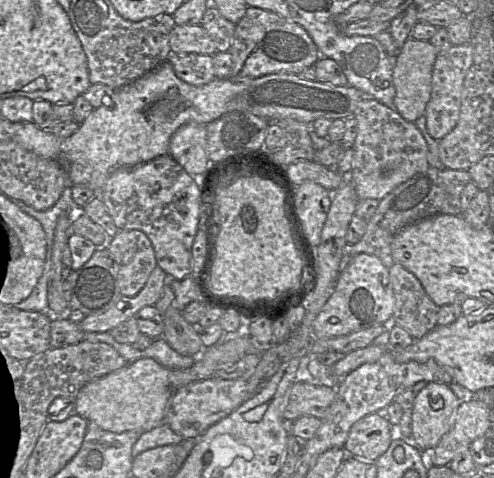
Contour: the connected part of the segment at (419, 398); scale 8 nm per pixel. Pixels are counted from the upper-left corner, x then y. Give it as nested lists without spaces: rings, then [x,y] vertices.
[[[429,382],[416,394],[412,411],[412,443],[421,451],[433,450],[442,437],[451,429],[461,401],[448,384]]]

